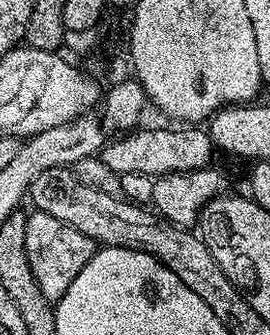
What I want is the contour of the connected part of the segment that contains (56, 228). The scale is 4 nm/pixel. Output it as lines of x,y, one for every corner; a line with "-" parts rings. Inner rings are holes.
33,212
30,218
24,219
25,223
25,252
27,264
31,266
31,276
43,288
43,296
56,303
71,288
71,280
83,272
83,268
93,258
95,244
83,232
71,228
71,224
63,224
63,220
55,220
55,216

